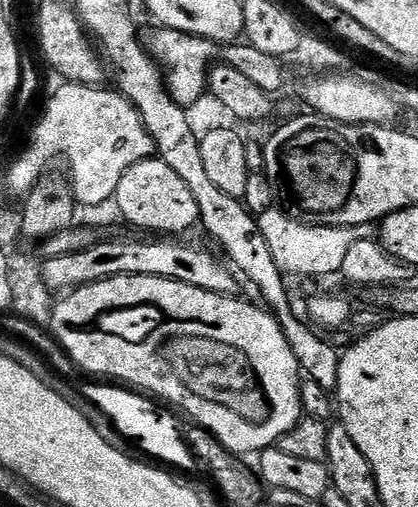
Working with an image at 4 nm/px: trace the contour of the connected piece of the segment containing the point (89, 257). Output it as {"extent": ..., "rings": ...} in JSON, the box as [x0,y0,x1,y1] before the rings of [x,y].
{"extent":[42,239,237,295],"rings":[[[180,239],[148,240],[152,241],[99,240],[91,248],[78,253],[47,258],[42,265],[44,281],[52,291],[71,291],[111,277],[161,277],[211,293],[232,295],[237,292],[233,270],[228,270],[214,254],[196,245],[183,245]]]}

